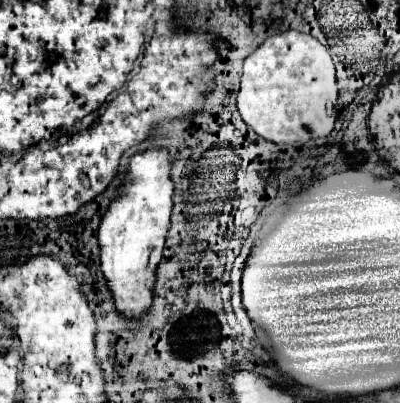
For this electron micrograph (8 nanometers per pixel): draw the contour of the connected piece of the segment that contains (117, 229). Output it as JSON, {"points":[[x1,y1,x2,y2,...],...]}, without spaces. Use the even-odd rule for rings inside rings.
{"points":[[148,149,138,153,128,163,128,181,116,201,110,203,100,229,100,269,112,293,116,311,126,319,142,319,154,297,156,267,162,259,164,239,170,229,172,193,170,179,172,155,166,149]]}

